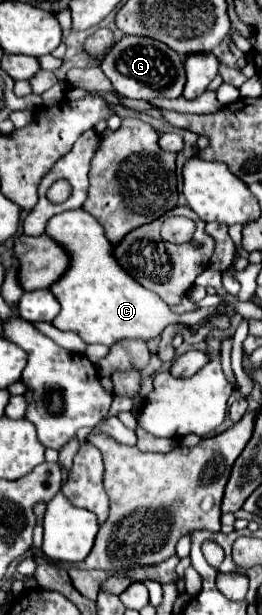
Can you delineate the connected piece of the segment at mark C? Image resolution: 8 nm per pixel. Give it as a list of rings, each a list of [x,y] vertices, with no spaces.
[[[83,209],[63,211],[47,221],[45,233],[53,237],[59,245],[71,253],[71,265],[67,273],[51,287],[57,301],[61,303],[61,313],[55,317],[53,325],[61,331],[77,333],[85,343],[115,345],[123,339],[141,339],[145,343],[153,341],[163,333],[167,325],[184,323],[189,326],[203,323],[209,315],[223,313],[233,305],[223,303],[219,307],[197,308],[182,315],[175,315],[169,305],[149,289],[143,289],[129,273],[119,269],[115,257],[111,257],[111,243],[107,241],[103,227],[93,215]]]

